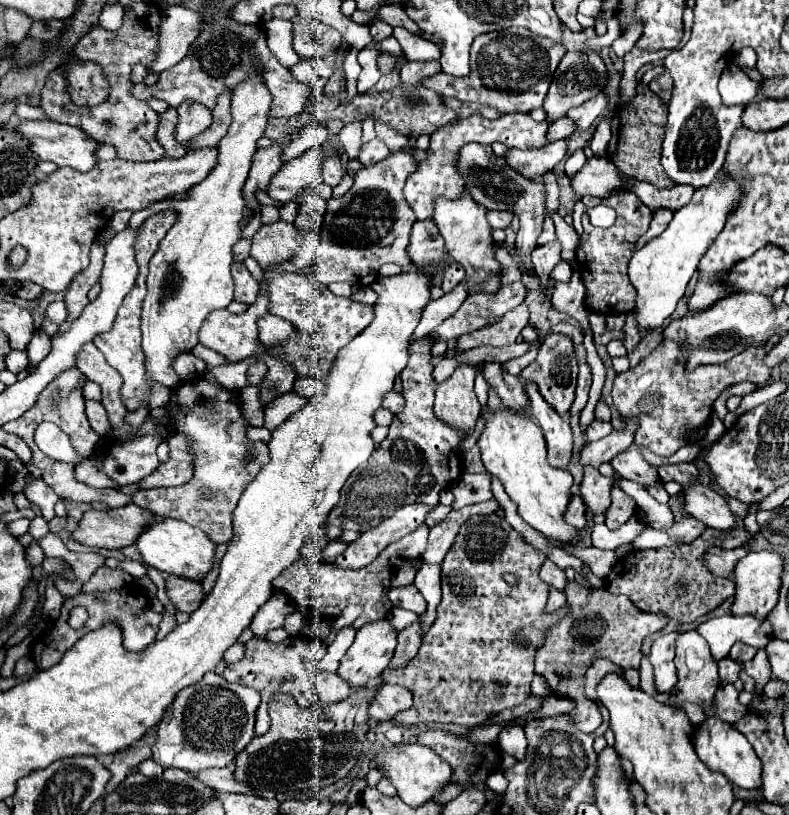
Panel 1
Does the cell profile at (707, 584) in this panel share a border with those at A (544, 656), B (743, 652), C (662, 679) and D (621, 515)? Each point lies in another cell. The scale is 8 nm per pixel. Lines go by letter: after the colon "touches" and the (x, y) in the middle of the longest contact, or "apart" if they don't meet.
A: touches (643, 611)
B: apart
C: touches (651, 646)
D: apart

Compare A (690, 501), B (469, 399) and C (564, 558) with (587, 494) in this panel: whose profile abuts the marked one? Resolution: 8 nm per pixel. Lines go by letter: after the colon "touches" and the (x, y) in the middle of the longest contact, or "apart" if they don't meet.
A: apart
B: apart
C: apart

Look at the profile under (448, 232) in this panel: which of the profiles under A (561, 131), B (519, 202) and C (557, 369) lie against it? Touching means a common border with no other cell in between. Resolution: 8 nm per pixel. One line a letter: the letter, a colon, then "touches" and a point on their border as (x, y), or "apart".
A: apart
B: touches (475, 200)
C: apart

